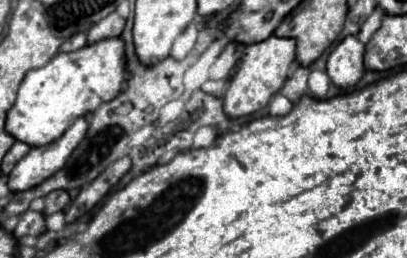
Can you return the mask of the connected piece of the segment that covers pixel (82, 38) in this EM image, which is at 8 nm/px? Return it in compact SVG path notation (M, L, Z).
M75 33L73 37L69 37L69 39L61 45L61 51L77 51L77 49L81 49L85 43L87 43L87 35L85 35L85 33Z

